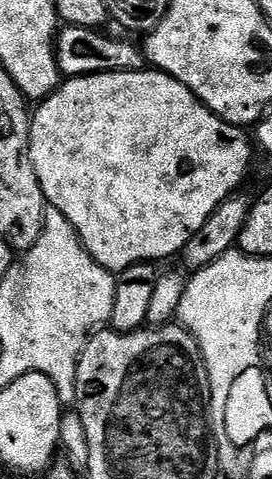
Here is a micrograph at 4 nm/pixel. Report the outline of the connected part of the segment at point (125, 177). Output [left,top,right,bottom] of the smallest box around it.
[29,69,255,273]

